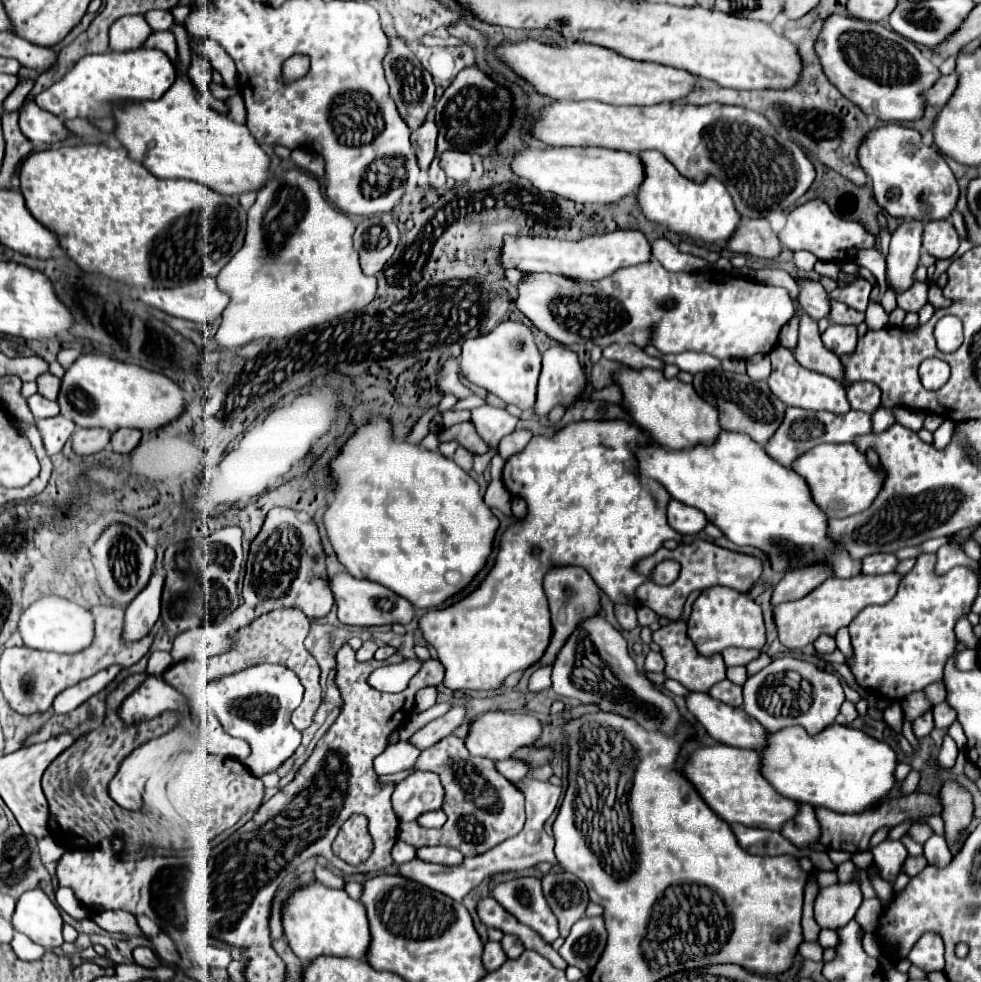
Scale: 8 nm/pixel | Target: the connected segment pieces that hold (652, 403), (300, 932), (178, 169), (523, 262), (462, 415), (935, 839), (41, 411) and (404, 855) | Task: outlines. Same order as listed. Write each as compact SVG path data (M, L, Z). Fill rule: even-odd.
M624 369L616 373L616 383L622 389L624 405L630 409L630 415L636 419L636 423L648 431L654 441L662 447L668 447L672 451L692 449L696 445L714 445L718 439L722 427L718 411L712 405L706 405L702 397L694 391L692 385L674 379L666 379L662 371L654 369Z
M320 881L292 893L284 907L284 933L292 951L306 963L318 957L350 957L368 961L370 923L362 903L354 901L346 891L328 889Z
M174 23L172 31L178 43L180 63L176 83L158 101L126 103L116 109L114 135L128 149L130 157L140 161L160 179L192 179L224 195L260 191L270 177L270 155L258 145L258 141L254 141L244 125L234 123L230 117L196 101L188 77L182 75L190 65L188 33L178 23Z
M620 229L606 235L586 237L582 241L560 241L560 239L542 239L542 237L504 237L502 247L502 265L506 269L514 267L526 273L554 273L570 279L600 281L616 269L630 265L646 263L652 259L652 245L648 239L634 229Z
M444 411L442 417L444 417L444 425L456 425L456 423L468 421L470 411Z
M932 835L932 837L924 843L924 857L928 859L930 865L946 867L946 865L950 863L950 859L952 859L946 839L940 837L940 835Z
M38 393L28 397L28 407L30 407L30 413L36 417L36 419L42 419L42 417L52 417L52 415L58 415L58 403L56 401L48 401L48 399L42 399Z
M398 841L398 843L394 845L394 849L392 849L392 859L394 859L396 863L410 861L410 859L414 859L414 857L416 857L416 849L414 849L412 845L404 843L404 841Z

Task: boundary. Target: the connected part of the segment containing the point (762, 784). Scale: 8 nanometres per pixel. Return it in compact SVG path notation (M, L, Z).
M728 745L702 747L690 757L684 775L694 783L706 805L726 823L780 831L782 825L798 813L800 803L782 797L770 783L766 783L766 777L762 775L762 757L752 749L736 749Z

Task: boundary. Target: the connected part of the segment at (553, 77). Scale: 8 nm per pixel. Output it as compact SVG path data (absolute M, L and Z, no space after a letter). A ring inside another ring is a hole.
M520 41L504 43L498 53L516 71L516 75L532 83L538 93L558 101L594 99L608 105L646 107L682 101L698 87L698 77L692 73L684 73L660 63L634 61L600 45L546 45L540 41Z

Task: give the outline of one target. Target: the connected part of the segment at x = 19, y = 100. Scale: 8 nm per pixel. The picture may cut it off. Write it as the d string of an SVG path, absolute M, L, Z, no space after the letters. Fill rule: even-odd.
M24 81L24 83L20 83L8 97L6 97L6 103L4 103L4 113L14 113L14 111L18 111L20 109L20 105L24 103L24 99L26 99L26 95L30 93L30 89L32 89L32 81Z

